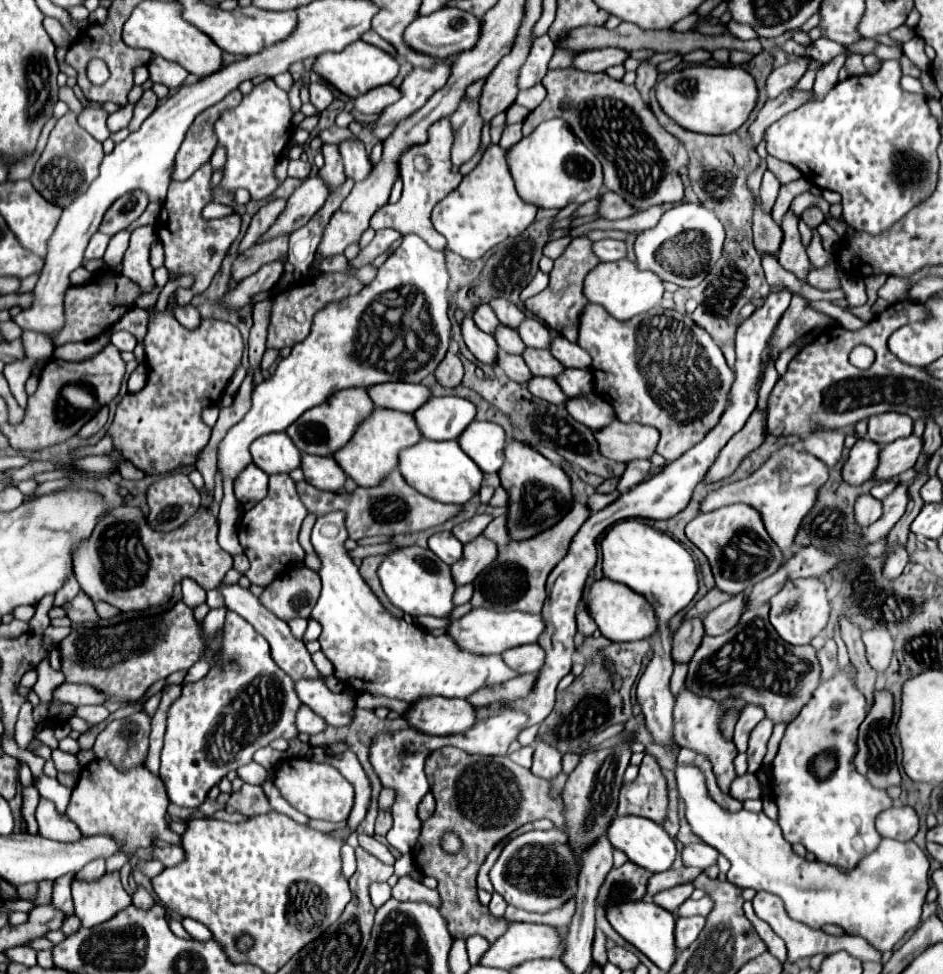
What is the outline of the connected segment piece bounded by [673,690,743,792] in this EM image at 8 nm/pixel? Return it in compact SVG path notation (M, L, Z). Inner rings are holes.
M683 690L677 694L677 706L675 706L675 712L673 712L673 718L675 718L675 726L673 726L673 738L679 746L687 746L695 752L701 752L705 756L709 756L711 764L713 764L713 770L715 770L715 776L717 776L717 782L719 782L719 788L723 792L729 792L729 784L737 778L737 772L735 772L735 756L737 756L737 748L733 742L725 740L721 732L719 732L719 720L721 720L721 712L725 712L727 708L741 708L743 702L741 700L725 700L725 702L715 702L715 700L709 700L705 696L695 696L693 692L689 690Z

